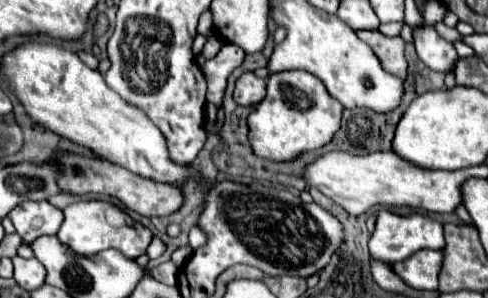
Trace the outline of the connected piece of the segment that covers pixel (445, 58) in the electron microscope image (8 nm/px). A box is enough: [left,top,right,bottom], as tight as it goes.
[414,25,458,73]

